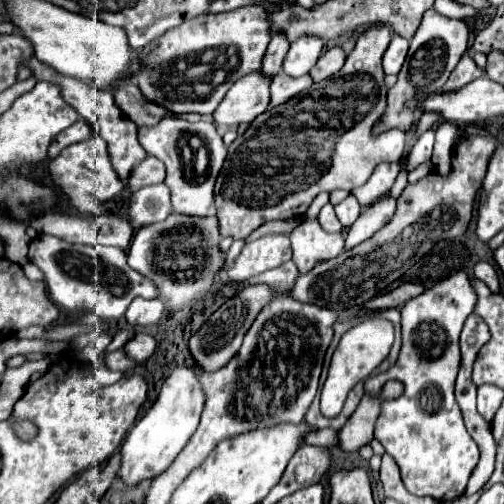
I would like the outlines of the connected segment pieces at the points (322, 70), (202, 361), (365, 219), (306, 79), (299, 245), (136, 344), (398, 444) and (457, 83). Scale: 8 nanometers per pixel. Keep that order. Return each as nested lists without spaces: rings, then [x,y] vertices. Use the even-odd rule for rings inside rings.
[[[334,45],[334,47],[326,49],[326,51],[320,55],[318,63],[310,69],[312,79],[318,83],[318,81],[328,79],[330,75],[338,73],[340,67],[342,67],[344,61],[346,61],[346,55],[348,55],[348,53],[346,53],[344,47],[340,47],[340,45]]]
[[[248,285],[238,295],[228,299],[220,309],[216,309],[212,313],[210,321],[206,321],[198,329],[198,333],[190,337],[190,351],[192,351],[192,357],[196,359],[196,363],[206,371],[224,367],[238,353],[246,331],[250,329],[250,325],[254,323],[254,319],[262,311],[262,307],[266,307],[270,303],[270,299],[274,299],[274,295],[276,293],[270,285]]]
[[[386,195],[374,201],[370,207],[364,207],[362,215],[358,217],[358,221],[350,227],[346,235],[346,249],[352,249],[354,245],[366,241],[378,229],[382,229],[392,219],[394,209],[396,209],[396,199],[392,195]]]
[[[280,71],[272,79],[272,85],[270,85],[270,105],[282,105],[282,103],[286,103],[294,95],[302,93],[304,89],[308,89],[310,85],[312,85],[310,75],[302,75],[298,79],[294,79],[294,77],[290,77],[290,75],[286,75],[286,73]]]
[[[314,219],[302,221],[292,233],[292,261],[296,267],[306,273],[316,263],[332,259],[344,251],[344,245],[336,245],[336,233],[328,233],[322,227],[314,227]]]
[[[140,331],[122,347],[122,351],[134,361],[146,361],[154,353],[154,347],[156,347],[156,339],[150,333]]]
[[[456,271],[444,281],[436,283],[422,295],[406,301],[402,307],[402,349],[398,361],[384,373],[372,377],[370,381],[390,381],[398,379],[404,383],[404,395],[400,399],[388,401],[382,405],[382,413],[376,421],[374,437],[384,445],[386,453],[394,457],[400,467],[404,487],[412,495],[428,495],[438,501],[450,501],[464,493],[466,483],[478,463],[478,447],[468,435],[460,407],[454,399],[454,381],[460,367],[460,331],[466,317],[476,305],[476,293],[470,285],[470,277],[464,271]]]
[[[466,51],[466,53],[462,55],[462,59],[458,61],[458,65],[454,67],[454,71],[450,73],[450,79],[446,81],[444,91],[460,89],[462,85],[466,85],[466,83],[470,83],[470,81],[474,81],[474,79],[478,79],[478,77],[482,77],[482,75],[484,75],[484,71],[476,67],[476,63],[472,61],[470,53]]]

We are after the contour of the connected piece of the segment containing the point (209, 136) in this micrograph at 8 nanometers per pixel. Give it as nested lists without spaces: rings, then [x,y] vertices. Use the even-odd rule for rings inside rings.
[[[168,117],[168,119],[162,119],[154,127],[138,127],[138,139],[140,139],[140,145],[146,149],[148,155],[164,161],[164,165],[166,165],[166,181],[164,183],[170,187],[172,207],[174,207],[176,213],[216,215],[214,179],[218,177],[218,171],[222,169],[228,151],[224,147],[222,135],[218,133],[218,129],[214,127],[212,121],[204,119],[204,121],[198,121],[198,123],[190,123],[190,121],[184,121],[184,119]],[[194,135],[200,139],[198,153],[194,153],[192,157],[184,157],[182,145],[188,143],[188,139],[194,137]]]

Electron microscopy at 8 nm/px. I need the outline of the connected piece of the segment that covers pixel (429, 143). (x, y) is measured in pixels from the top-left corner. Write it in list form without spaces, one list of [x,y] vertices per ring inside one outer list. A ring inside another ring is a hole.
[[[428,129],[412,147],[410,157],[408,157],[408,171],[412,171],[416,165],[430,161],[432,157],[432,147],[434,147],[434,129]]]

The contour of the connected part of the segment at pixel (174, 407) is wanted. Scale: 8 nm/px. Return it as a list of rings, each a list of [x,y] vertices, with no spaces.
[[[182,363],[174,367],[170,377],[164,381],[152,409],[148,409],[148,413],[132,427],[132,431],[124,439],[120,451],[122,469],[118,477],[122,477],[128,485],[136,485],[142,479],[154,479],[162,471],[166,471],[196,431],[204,401],[206,397],[198,379],[198,367],[194,363]]]

